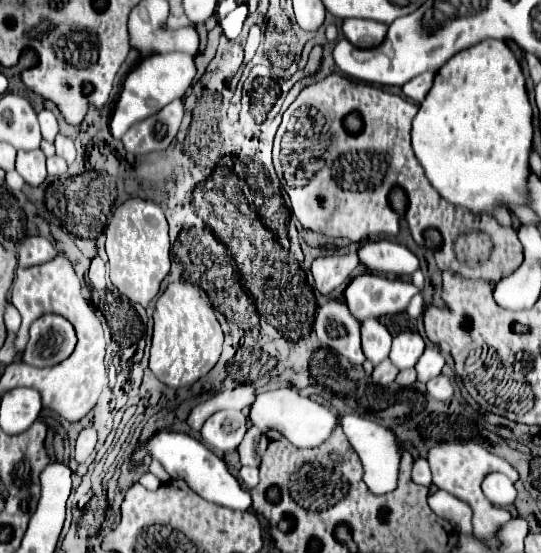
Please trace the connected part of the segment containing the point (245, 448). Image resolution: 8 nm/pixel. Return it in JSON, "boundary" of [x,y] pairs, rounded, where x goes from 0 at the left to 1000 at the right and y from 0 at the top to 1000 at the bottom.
{"boundary":[[[464,772],[457,783],[453,783],[453,794],[445,797],[442,805],[442,823],[445,823],[445,837],[449,841],[468,841],[468,844],[479,844],[479,826],[471,819],[471,805],[475,805],[475,794],[479,794],[482,779],[475,772]]]}

